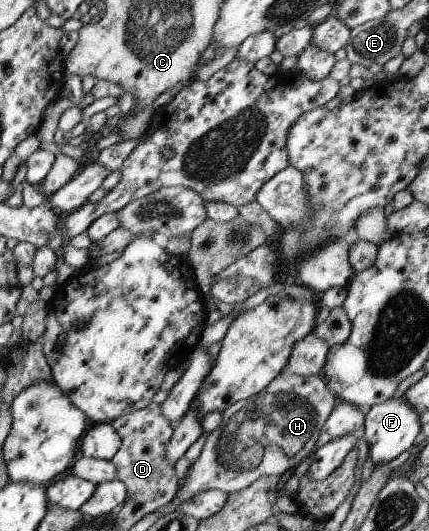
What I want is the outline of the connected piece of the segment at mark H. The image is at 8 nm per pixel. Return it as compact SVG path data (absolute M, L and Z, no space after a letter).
M285 370L278 373L259 393L221 411L220 424L206 436L174 502L180 505L204 490L235 493L250 486L256 478L279 477L296 467L316 449L320 429L337 402L321 374L298 376Z

